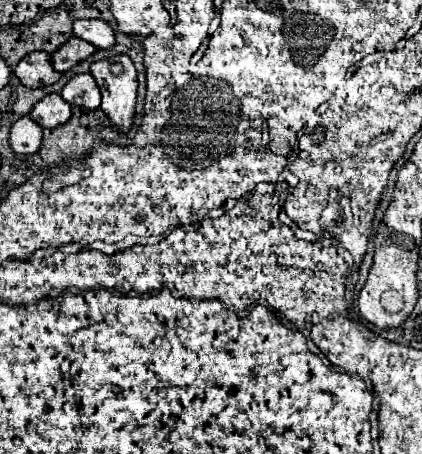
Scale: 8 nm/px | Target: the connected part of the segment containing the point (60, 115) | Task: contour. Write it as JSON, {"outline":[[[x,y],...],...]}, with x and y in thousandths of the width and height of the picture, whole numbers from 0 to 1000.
{"outline":[[[114,207],[114,211],[104,211],[104,220],[95,220],[85,229],[85,238],[76,238],[76,247],[66,256],[81,269],[90,269],[100,282],[128,282],[128,278],[161,269],[166,229],[156,220],[147,220],[142,207]]]}

